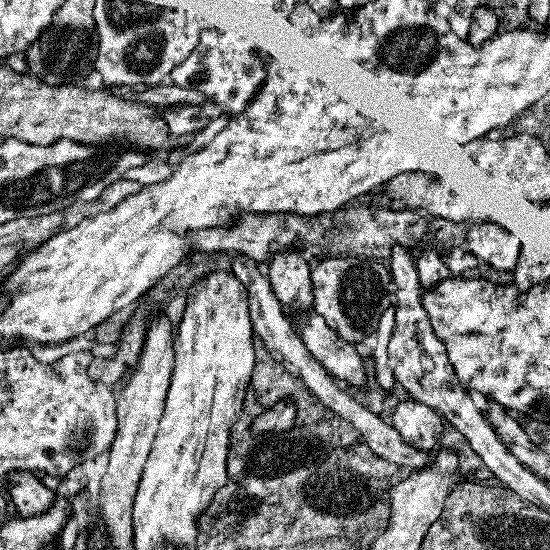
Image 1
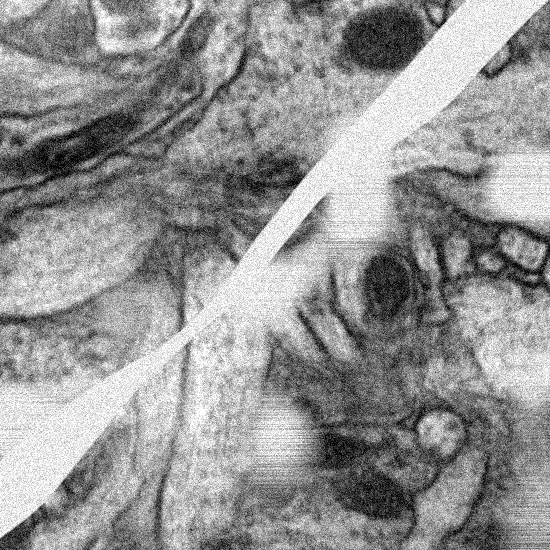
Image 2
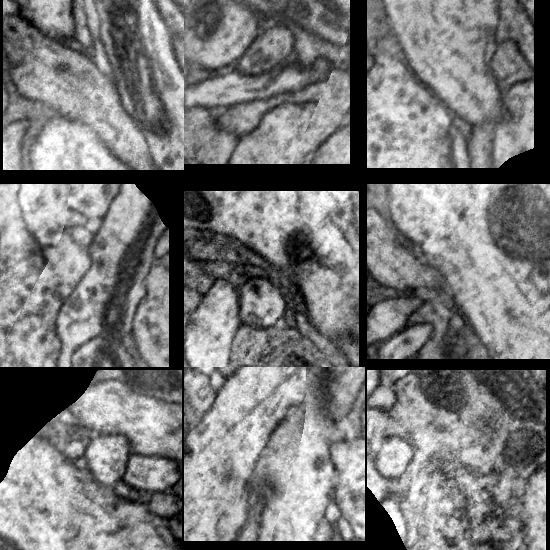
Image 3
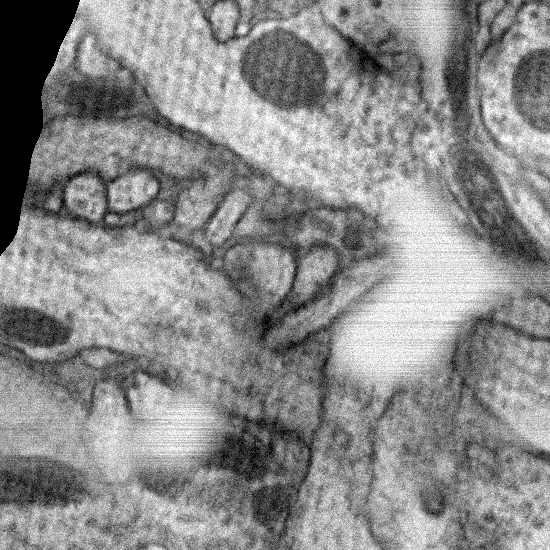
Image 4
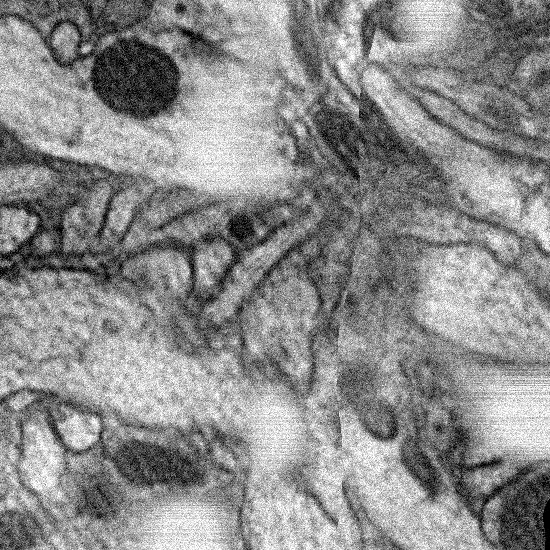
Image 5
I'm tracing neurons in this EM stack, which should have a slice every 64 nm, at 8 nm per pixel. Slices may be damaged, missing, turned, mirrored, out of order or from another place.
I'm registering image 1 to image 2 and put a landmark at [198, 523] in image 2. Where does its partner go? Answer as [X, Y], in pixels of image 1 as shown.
[169, 539]

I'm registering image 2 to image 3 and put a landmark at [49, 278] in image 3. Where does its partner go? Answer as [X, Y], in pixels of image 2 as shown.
[269, 46]

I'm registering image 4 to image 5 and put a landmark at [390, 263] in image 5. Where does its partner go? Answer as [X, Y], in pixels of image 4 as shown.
[478, 344]

